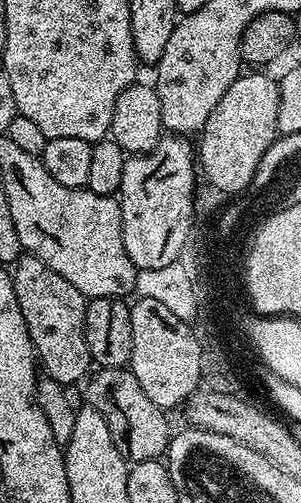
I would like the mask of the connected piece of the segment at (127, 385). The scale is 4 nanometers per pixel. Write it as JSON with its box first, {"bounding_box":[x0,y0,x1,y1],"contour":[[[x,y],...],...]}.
{"bounding_box":[86,368,173,462],"contour":[[[100,368],[90,374],[86,385],[86,404],[97,407],[97,411],[105,415],[105,423],[109,423],[109,435],[113,435],[117,451],[121,451],[127,462],[153,461],[166,454],[167,444],[173,436],[173,428],[167,422],[168,414],[159,409],[157,403],[153,403],[153,399],[145,395],[145,391],[141,391],[141,383],[137,383],[130,368]]]}

